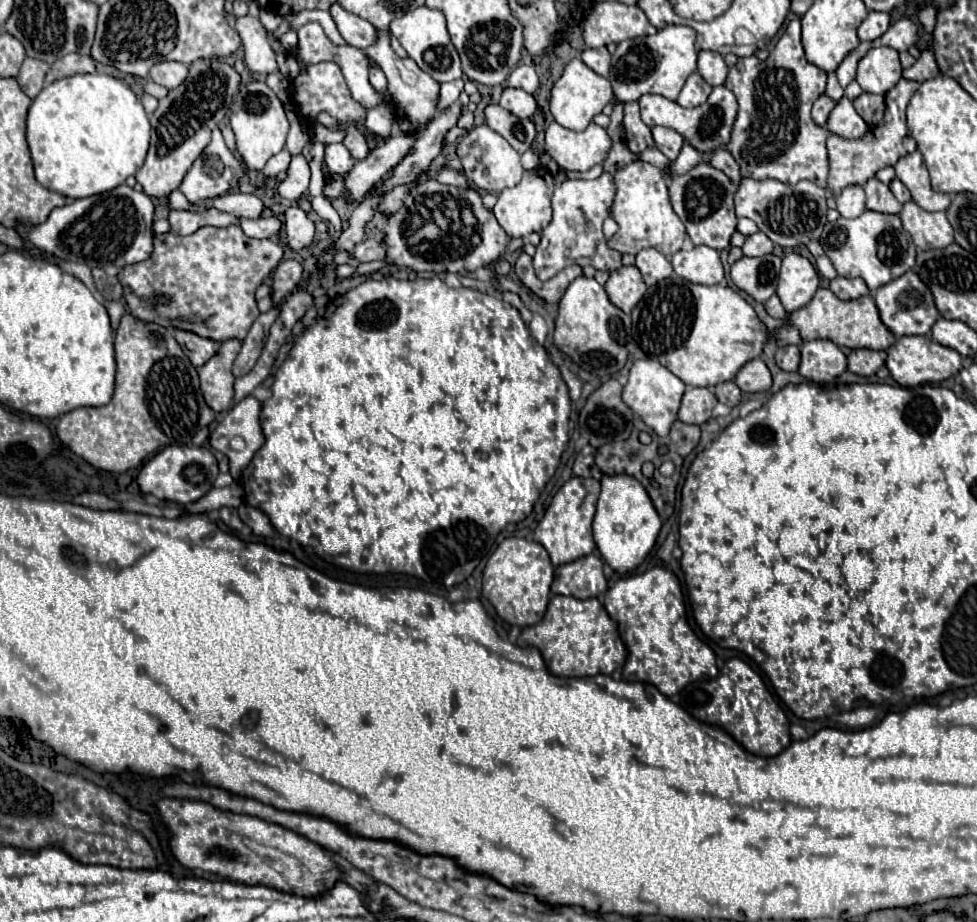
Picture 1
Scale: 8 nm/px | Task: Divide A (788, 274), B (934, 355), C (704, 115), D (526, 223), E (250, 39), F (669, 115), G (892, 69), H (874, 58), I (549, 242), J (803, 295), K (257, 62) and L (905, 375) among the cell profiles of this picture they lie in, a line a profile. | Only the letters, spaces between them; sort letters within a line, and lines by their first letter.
A J
B L
C F
D
E K
G H
I

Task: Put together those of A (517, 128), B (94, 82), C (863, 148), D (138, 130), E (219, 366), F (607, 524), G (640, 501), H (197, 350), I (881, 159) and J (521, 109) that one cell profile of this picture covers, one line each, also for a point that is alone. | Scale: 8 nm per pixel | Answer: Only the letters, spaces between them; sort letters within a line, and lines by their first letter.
A
B D
C I
E
F G
H
J

